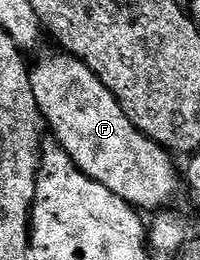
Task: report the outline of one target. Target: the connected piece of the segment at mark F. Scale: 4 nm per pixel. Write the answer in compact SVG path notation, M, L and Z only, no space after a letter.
M57 50L54 56L45 56L36 65L32 65L29 73L31 78L31 90L35 90L35 102L41 112L44 127L51 131L52 139L56 140L61 148L75 162L75 166L83 174L87 174L95 182L99 182L111 194L127 204L133 205L134 209L157 208L164 209L164 204L173 200L177 192L177 172L173 169L174 157L166 152L160 144L147 138L138 128L133 125L123 114L119 102L103 82L76 56L69 55L64 50Z

